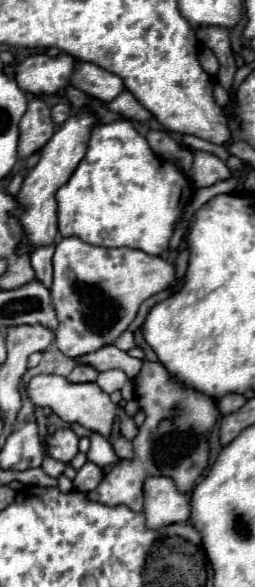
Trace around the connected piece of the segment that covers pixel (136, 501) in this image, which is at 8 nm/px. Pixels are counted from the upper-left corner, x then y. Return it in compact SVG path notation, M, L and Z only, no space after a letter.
M146 362L136 376L136 400L148 414L134 438L134 460L122 460L106 476L100 488L88 494L90 500L106 506L128 506L134 512L142 510L142 482L146 476L170 476L180 492L188 492L206 466L208 434L216 422L216 404L212 398L178 382L160 362Z

